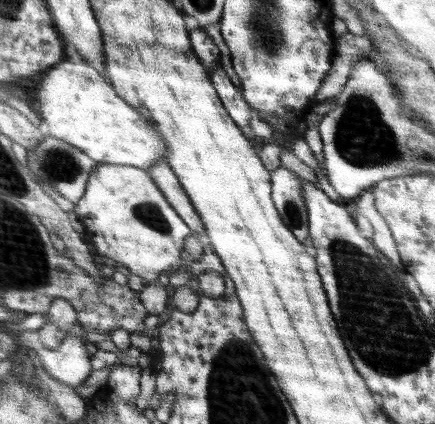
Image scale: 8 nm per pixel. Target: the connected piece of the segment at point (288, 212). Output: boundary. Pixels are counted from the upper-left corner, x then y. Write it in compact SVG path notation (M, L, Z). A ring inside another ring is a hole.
M280 165L271 172L271 198L283 218L284 224L291 229L300 242L308 239L308 212L303 198L299 176Z

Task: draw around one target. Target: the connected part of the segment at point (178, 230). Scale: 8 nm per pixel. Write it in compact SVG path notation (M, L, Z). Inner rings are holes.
M99 163L91 173L83 198L74 205L74 212L84 224L84 239L94 244L95 253L112 258L126 265L131 274L141 276L144 280L156 281L162 271L188 271L190 260L184 254L184 239L190 234L191 227L182 222L183 217L168 203L151 173L142 168L126 165Z

